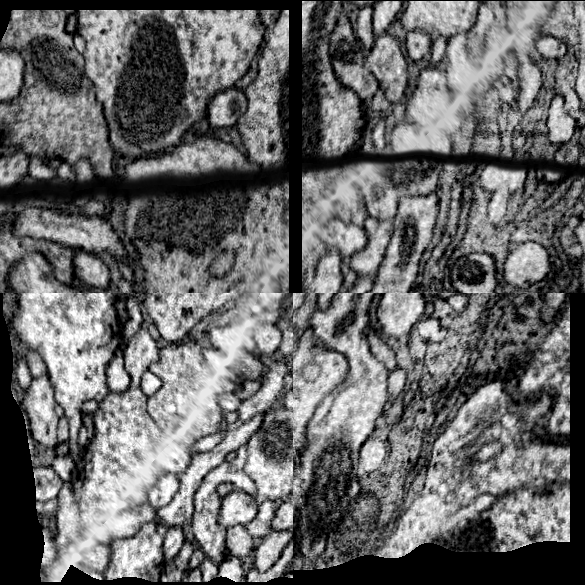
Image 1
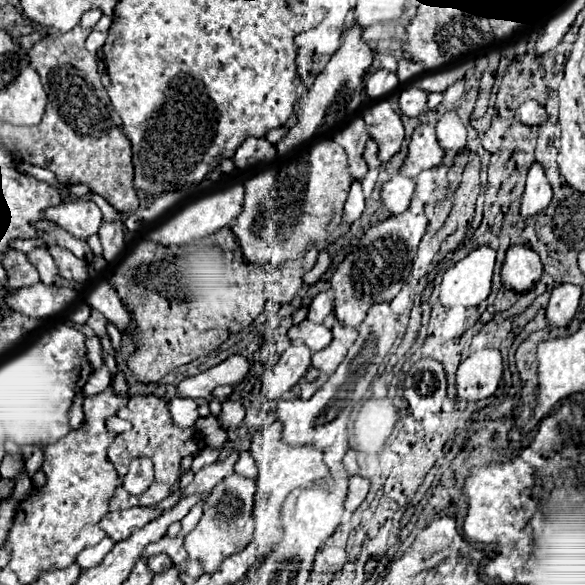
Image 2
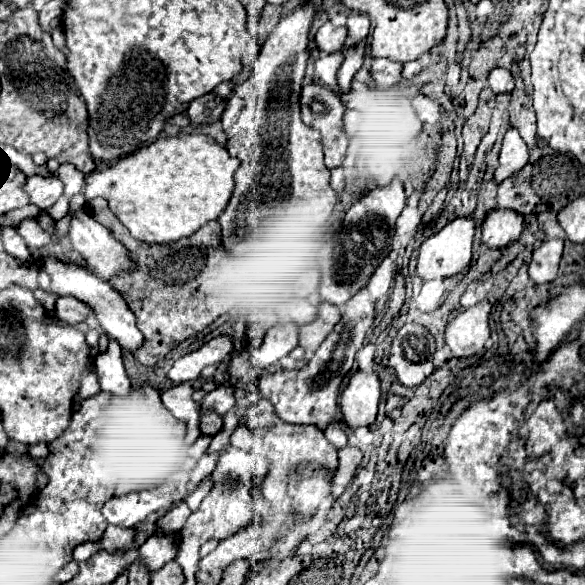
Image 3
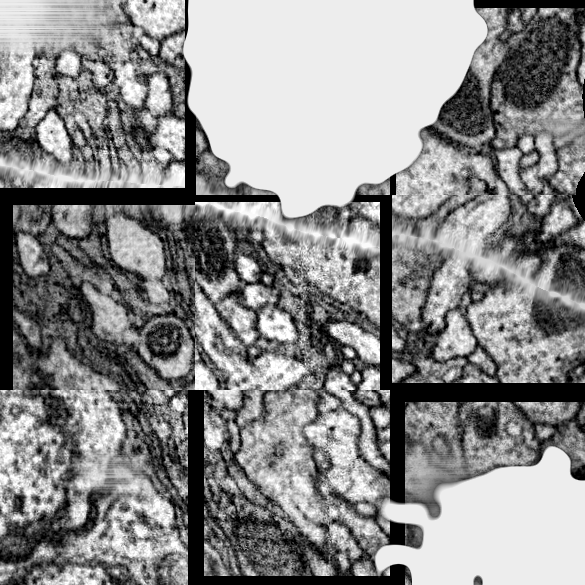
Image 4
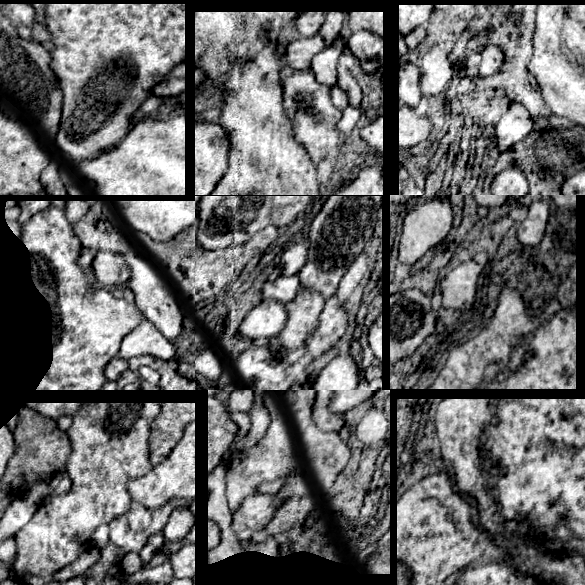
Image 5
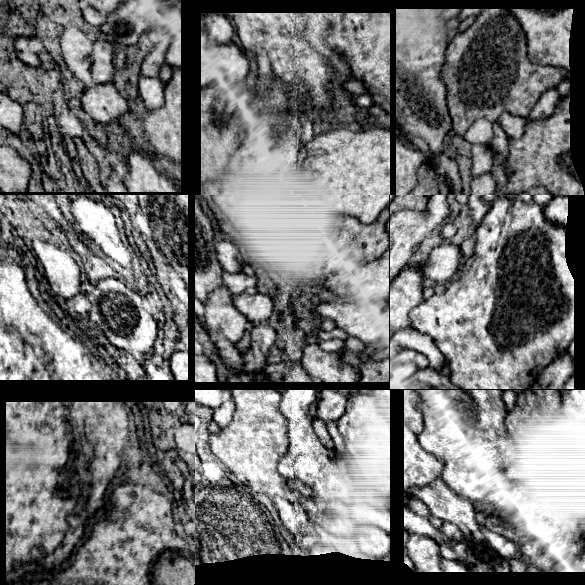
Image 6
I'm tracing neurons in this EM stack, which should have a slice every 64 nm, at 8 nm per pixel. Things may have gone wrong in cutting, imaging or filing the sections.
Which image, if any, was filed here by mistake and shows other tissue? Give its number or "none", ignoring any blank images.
none

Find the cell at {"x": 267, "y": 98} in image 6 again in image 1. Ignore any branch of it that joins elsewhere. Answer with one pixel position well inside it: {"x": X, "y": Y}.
{"x": 316, "y": 138}

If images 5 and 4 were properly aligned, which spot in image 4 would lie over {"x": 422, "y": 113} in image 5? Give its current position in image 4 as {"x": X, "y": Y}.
{"x": 144, "y": 118}

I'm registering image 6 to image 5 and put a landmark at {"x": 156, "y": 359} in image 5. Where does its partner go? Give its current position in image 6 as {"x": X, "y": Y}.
{"x": 400, "y": 360}

